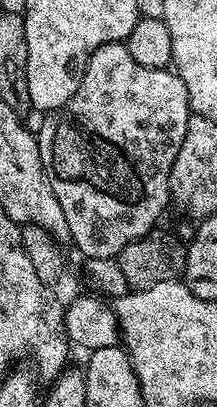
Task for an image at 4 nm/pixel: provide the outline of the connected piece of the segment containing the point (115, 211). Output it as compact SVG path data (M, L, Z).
M109 42L96 48L96 52L92 52L84 76L80 80L80 88L76 88L76 96L72 96L72 100L68 100L68 104L59 110L49 111L43 117L46 119L43 120L42 127L37 127L36 130L42 166L52 184L52 192L56 196L56 200L60 200L60 208L64 208L64 220L68 220L69 241L74 242L75 248L83 254L83 259L117 258L118 253L125 246L132 244L132 240L144 237L159 225L158 217L161 216L162 209L171 203L170 173L172 164L176 160L176 152L180 152L180 144L184 144L184 136L188 132L188 120L191 117L188 88L184 88L184 80L180 80L180 76L173 69L143 68L140 64L136 64L136 60L132 60L128 48L120 42Z

